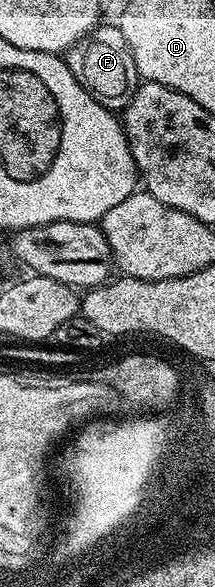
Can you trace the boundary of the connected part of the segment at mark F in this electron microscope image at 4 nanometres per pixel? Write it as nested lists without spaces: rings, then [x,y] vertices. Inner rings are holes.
[[[101,23],[90,35],[81,38],[74,47],[68,49],[66,63],[82,87],[91,92],[102,106],[117,114],[123,113],[124,107],[130,98],[134,98],[136,88],[142,82],[136,72],[130,46],[115,23]]]

